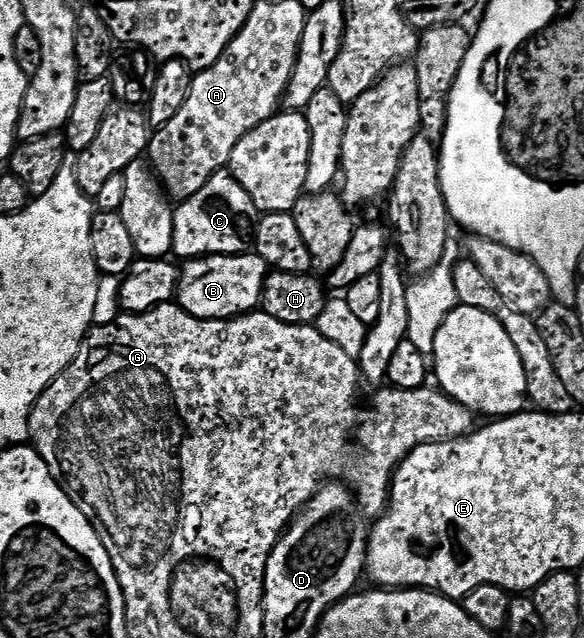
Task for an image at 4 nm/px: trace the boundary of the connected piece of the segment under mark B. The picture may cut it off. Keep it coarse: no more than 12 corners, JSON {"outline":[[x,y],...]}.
{"outline":[[254,251],[192,257],[177,303],[206,321],[260,308],[269,267]]}

